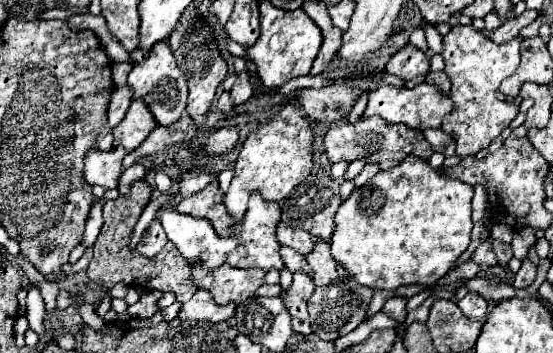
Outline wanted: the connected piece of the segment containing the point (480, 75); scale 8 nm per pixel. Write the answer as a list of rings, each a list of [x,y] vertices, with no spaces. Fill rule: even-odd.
[[[455,26],[443,38],[443,60],[445,74],[451,80],[449,98],[453,100],[453,110],[441,124],[441,130],[451,134],[457,142],[457,156],[475,156],[479,150],[489,148],[489,144],[511,124],[519,114],[517,104],[507,104],[495,98],[495,92],[503,78],[511,76],[519,66],[519,46],[521,36],[511,42],[495,44],[473,26]]]

